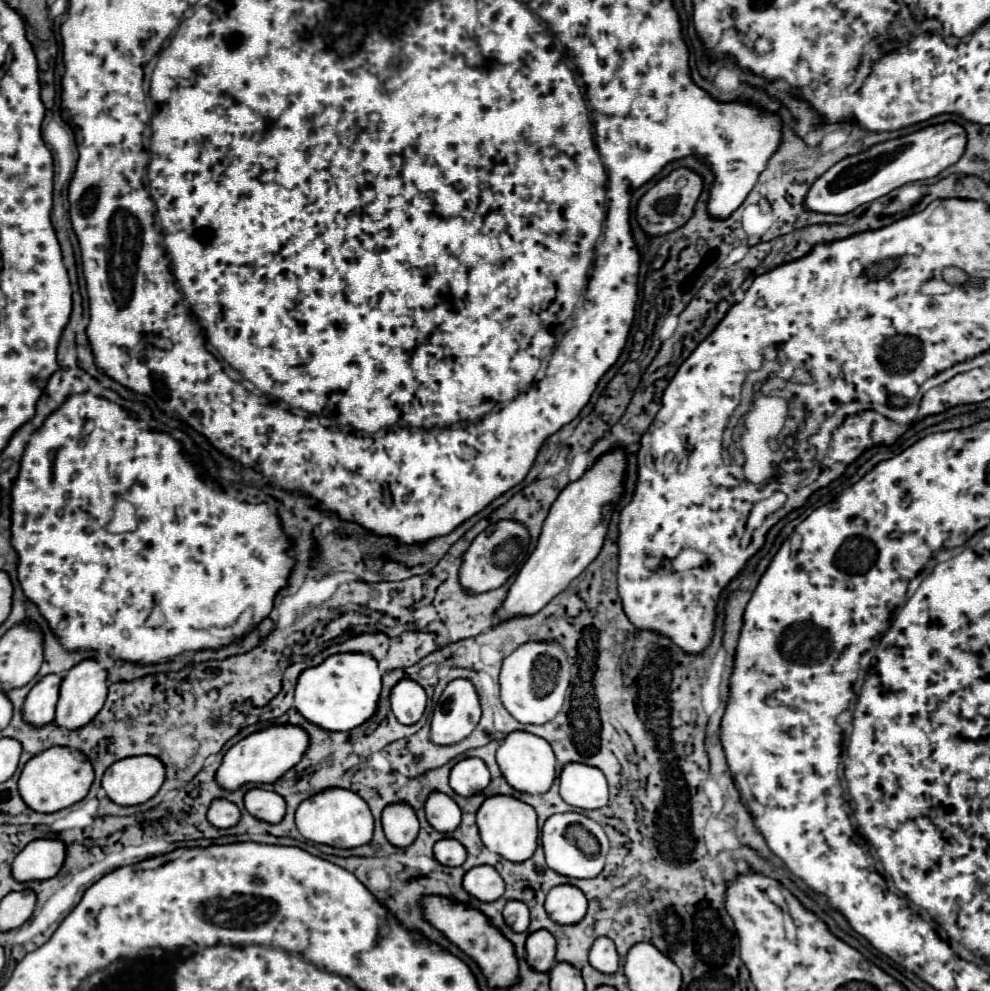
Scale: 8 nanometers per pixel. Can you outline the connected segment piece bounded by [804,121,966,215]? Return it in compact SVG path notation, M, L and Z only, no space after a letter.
M954 121L928 125L914 133L876 143L858 155L844 157L812 185L804 205L806 209L820 213L838 213L838 215L850 213L858 205L874 201L904 183L936 177L940 171L956 163L964 151L966 151L966 129L962 129L962 125Z

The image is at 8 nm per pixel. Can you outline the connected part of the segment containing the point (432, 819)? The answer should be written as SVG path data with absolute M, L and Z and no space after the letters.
M430 793L426 799L426 819L436 831L450 833L460 825L460 807L446 793Z

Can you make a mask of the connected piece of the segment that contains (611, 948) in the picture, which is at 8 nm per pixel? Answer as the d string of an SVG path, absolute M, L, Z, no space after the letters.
M598 937L590 949L590 963L602 973L614 973L620 963L614 941L610 941L608 937Z

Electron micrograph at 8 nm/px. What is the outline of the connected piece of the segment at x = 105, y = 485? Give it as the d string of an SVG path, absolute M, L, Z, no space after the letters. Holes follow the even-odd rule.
M72 395L66 399L66 403L54 411L42 425L42 429L32 437L28 443L24 455L18 479L12 487L12 545L20 557L18 563L18 581L24 589L24 595L32 601L32 587L38 585L44 587L44 593L52 593L52 599L34 599L40 613L48 619L52 631L58 635L60 643L70 649L98 649L108 653L112 659L124 659L124 661L136 661L136 663L164 663L168 659L178 657L182 651L192 649L218 649L222 645L228 645L234 637L216 635L216 629L226 629L236 623L236 619L246 611L252 609L256 617L264 619L270 609L274 595L278 589L286 585L286 575L292 567L292 557L288 553L288 539L280 527L278 517L268 509L268 505L248 505L242 503L230 495L224 495L222 491L214 489L212 485L204 483L199 471L194 467L192 459L182 455L180 445L176 439L172 439L166 433L154 433L148 429L142 429L136 419L128 415L122 407L114 405L108 399L92 397L92 395ZM128 501L136 509L138 517L138 529L134 533L110 533L106 525L114 517L114 503ZM48 545L54 545L54 555L48 555Z

